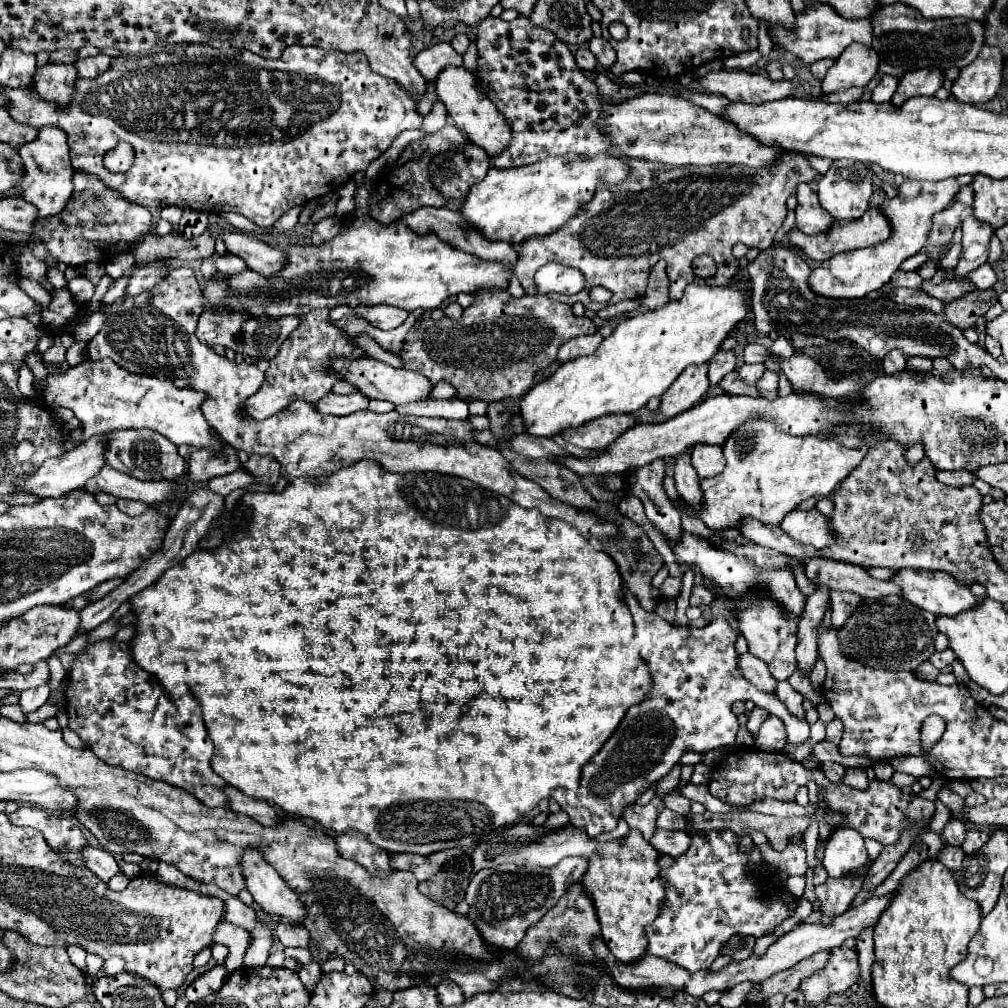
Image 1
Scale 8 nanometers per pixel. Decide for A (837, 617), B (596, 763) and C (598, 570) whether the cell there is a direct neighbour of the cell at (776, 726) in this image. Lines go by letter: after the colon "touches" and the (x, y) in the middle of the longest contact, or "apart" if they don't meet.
A: apart
B: touches (783, 724)
C: apart

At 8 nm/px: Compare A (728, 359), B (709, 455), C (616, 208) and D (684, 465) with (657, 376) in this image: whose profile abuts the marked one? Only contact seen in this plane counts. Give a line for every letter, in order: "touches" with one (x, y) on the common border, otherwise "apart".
A: touches (713, 355)
B: apart
C: touches (701, 284)
D: apart

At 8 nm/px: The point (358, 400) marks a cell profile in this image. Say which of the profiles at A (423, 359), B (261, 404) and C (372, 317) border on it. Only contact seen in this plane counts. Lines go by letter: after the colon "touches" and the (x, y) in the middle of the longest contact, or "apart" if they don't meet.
A: apart
B: touches (322, 396)
C: apart

